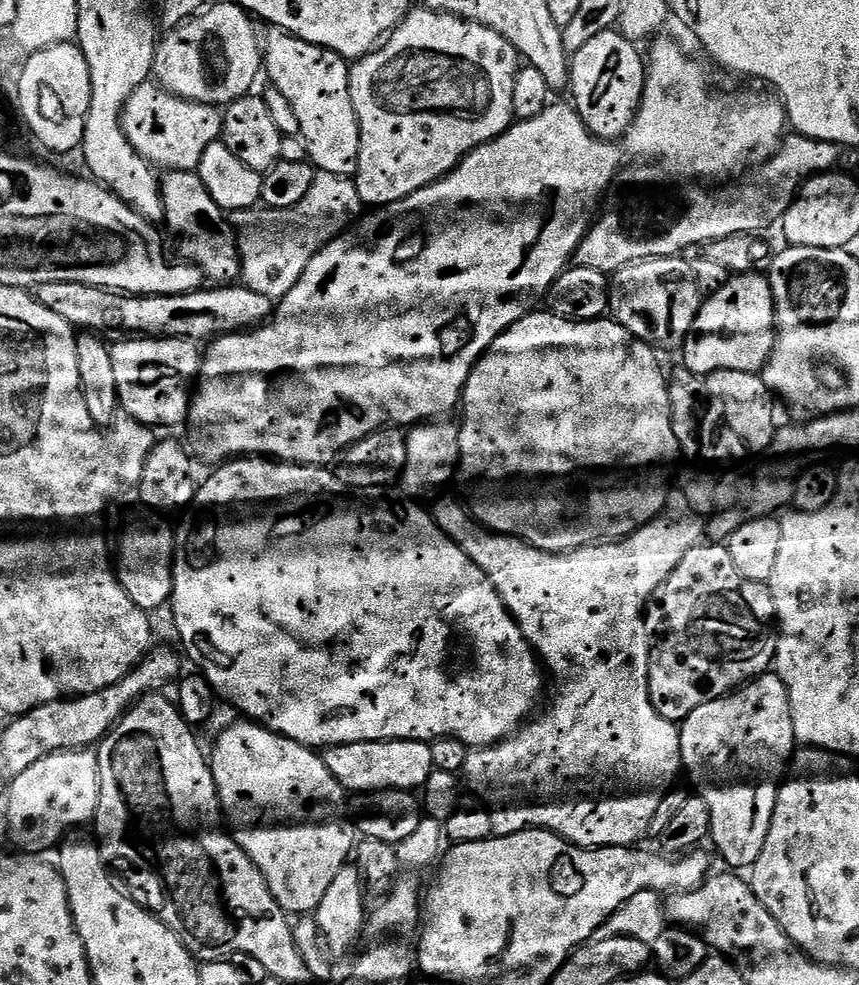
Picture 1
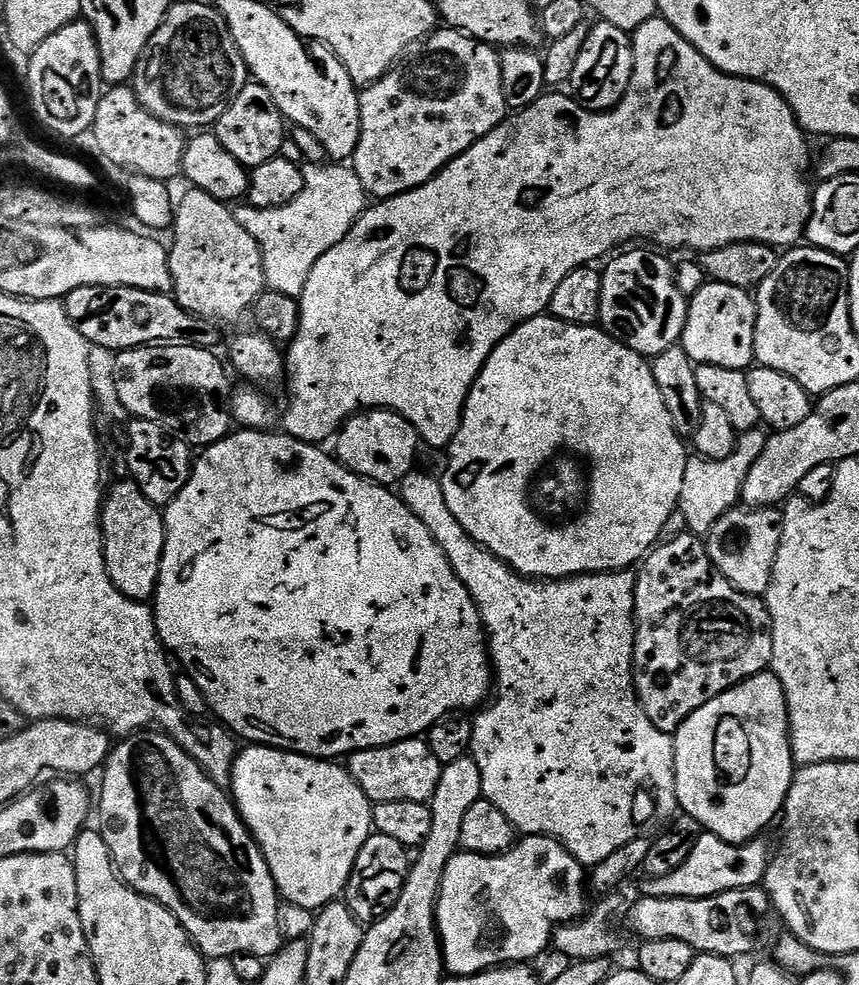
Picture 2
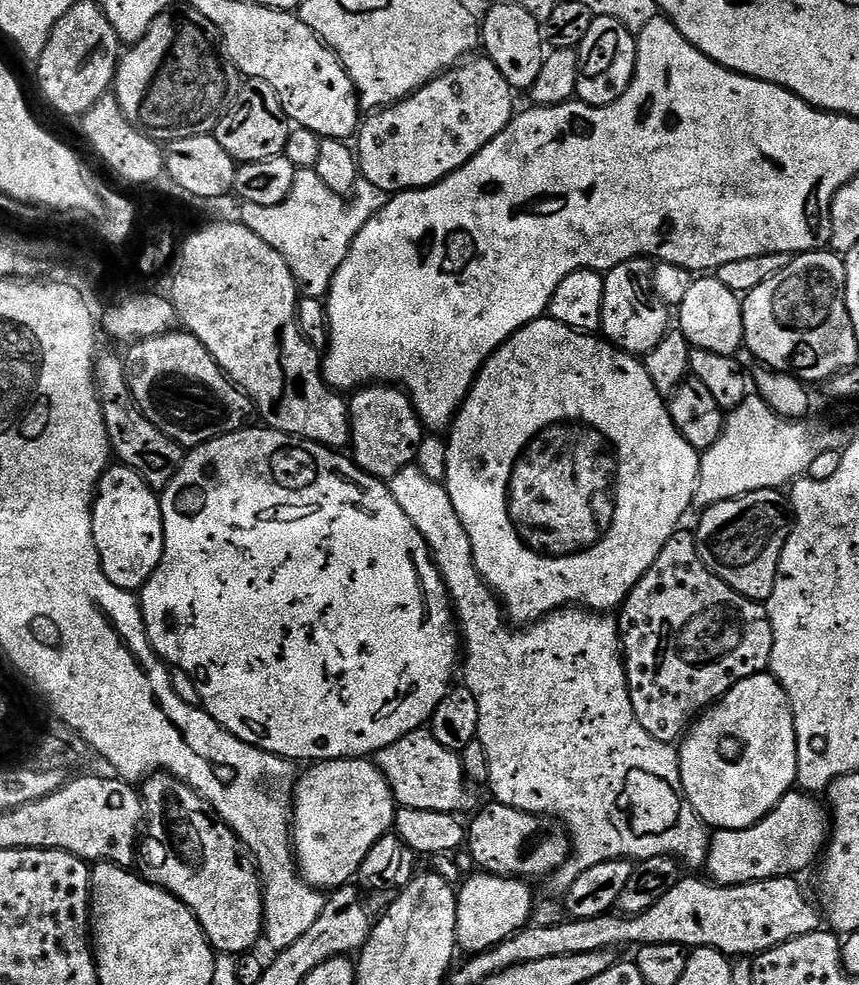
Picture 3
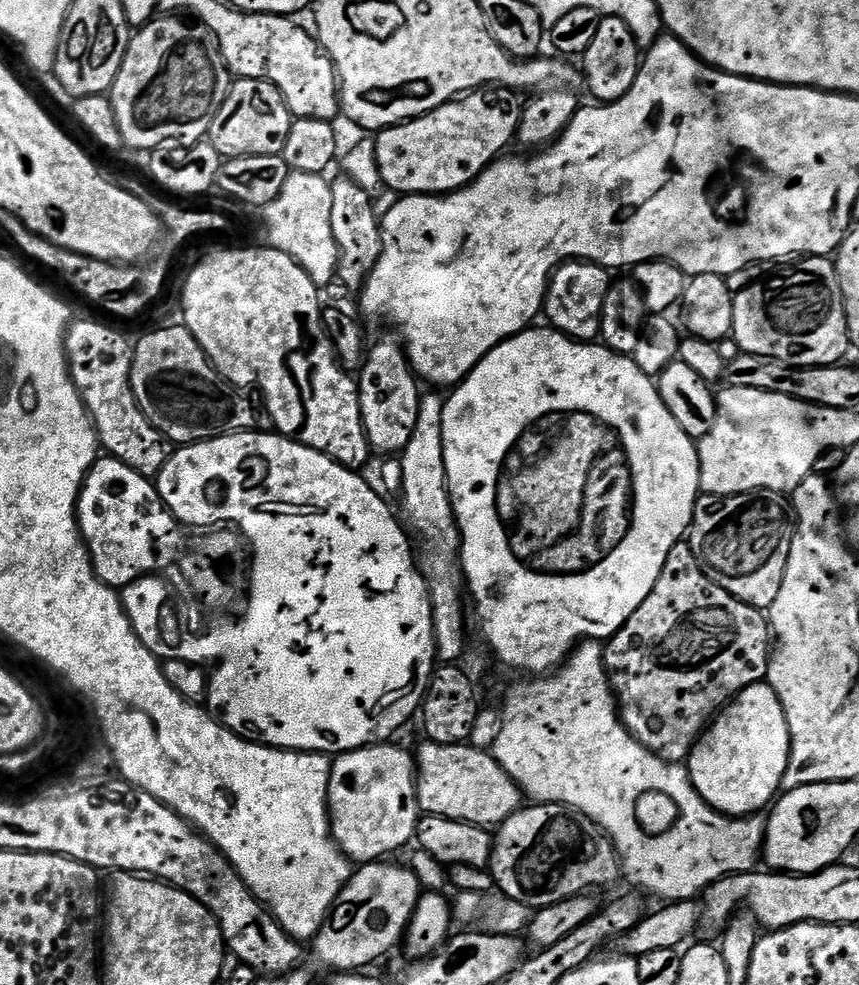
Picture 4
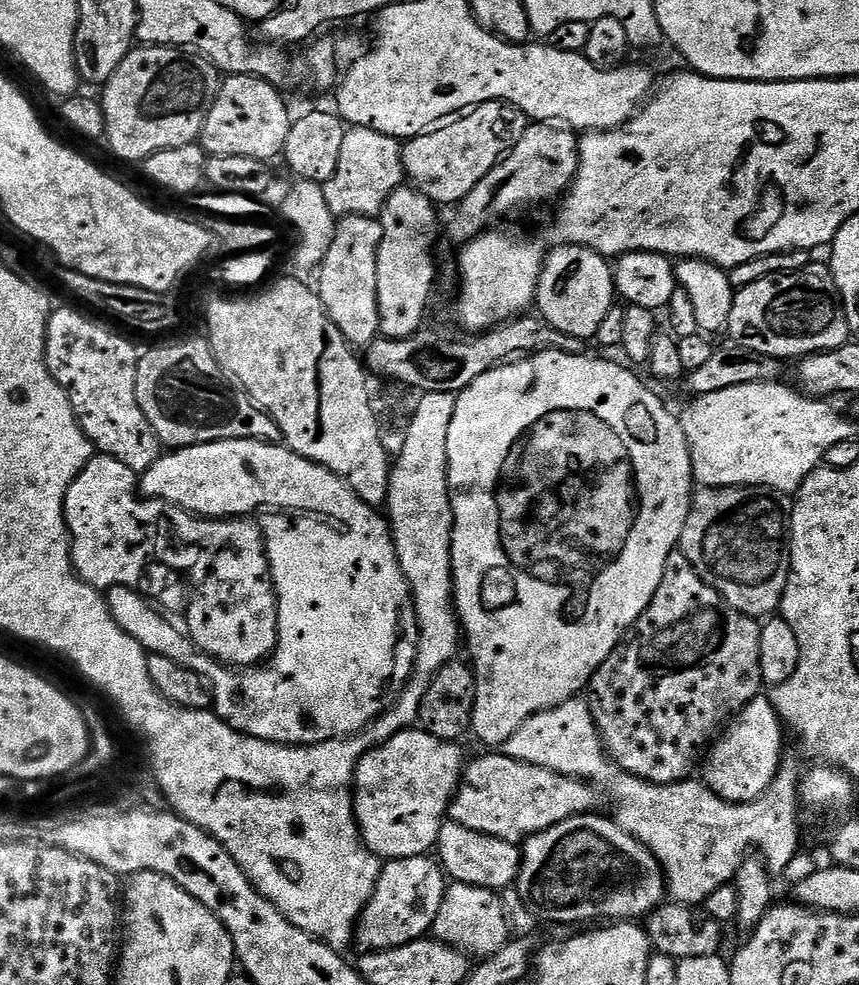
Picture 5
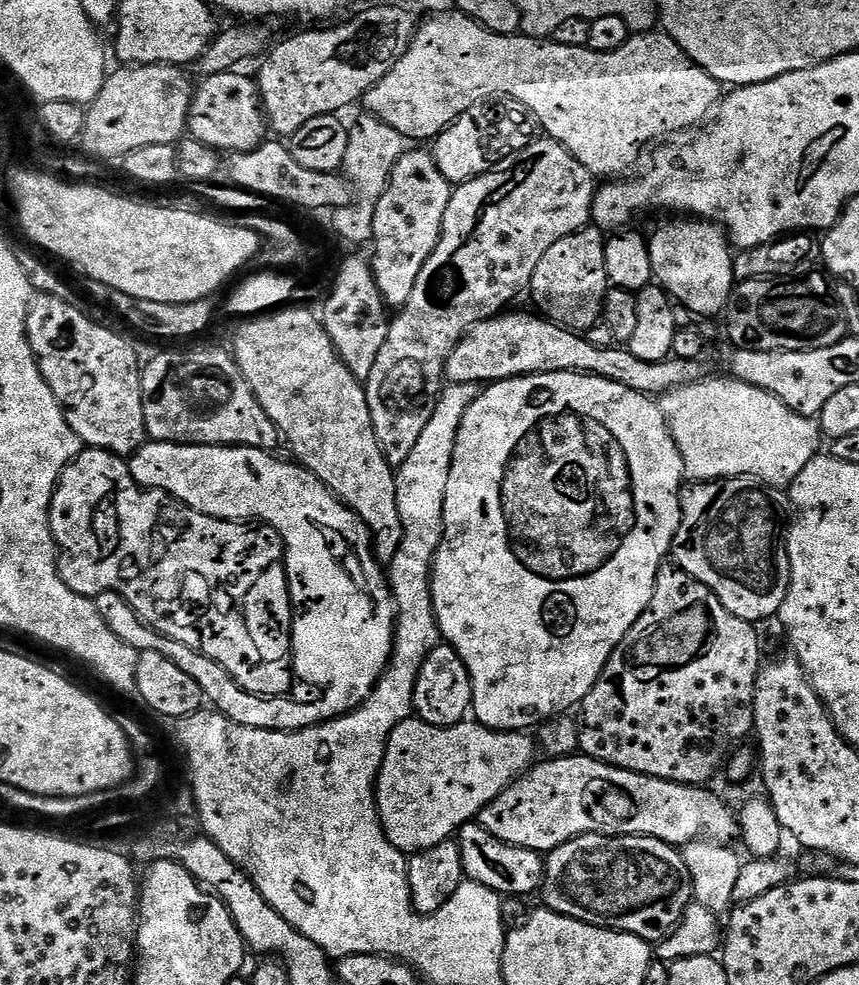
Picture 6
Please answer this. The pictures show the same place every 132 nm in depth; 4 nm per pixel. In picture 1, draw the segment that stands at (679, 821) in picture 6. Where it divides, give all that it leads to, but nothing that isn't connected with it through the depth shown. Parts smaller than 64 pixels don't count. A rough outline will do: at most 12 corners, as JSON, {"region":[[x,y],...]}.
{"region":[[431,743],[323,749],[348,794],[412,792],[433,772]]}

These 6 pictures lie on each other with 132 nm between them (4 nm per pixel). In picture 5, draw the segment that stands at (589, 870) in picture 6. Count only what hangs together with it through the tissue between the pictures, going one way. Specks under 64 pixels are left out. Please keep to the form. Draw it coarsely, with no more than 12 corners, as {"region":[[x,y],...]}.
{"region":[[615,819],[523,841],[517,892],[544,920],[636,922],[666,900]]}

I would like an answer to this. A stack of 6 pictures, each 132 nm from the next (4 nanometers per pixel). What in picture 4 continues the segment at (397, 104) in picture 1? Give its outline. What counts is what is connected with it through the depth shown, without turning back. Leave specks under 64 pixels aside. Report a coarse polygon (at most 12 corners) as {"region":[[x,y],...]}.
{"region":[[485,86],[375,133],[381,185],[466,187],[517,139],[522,104]]}

